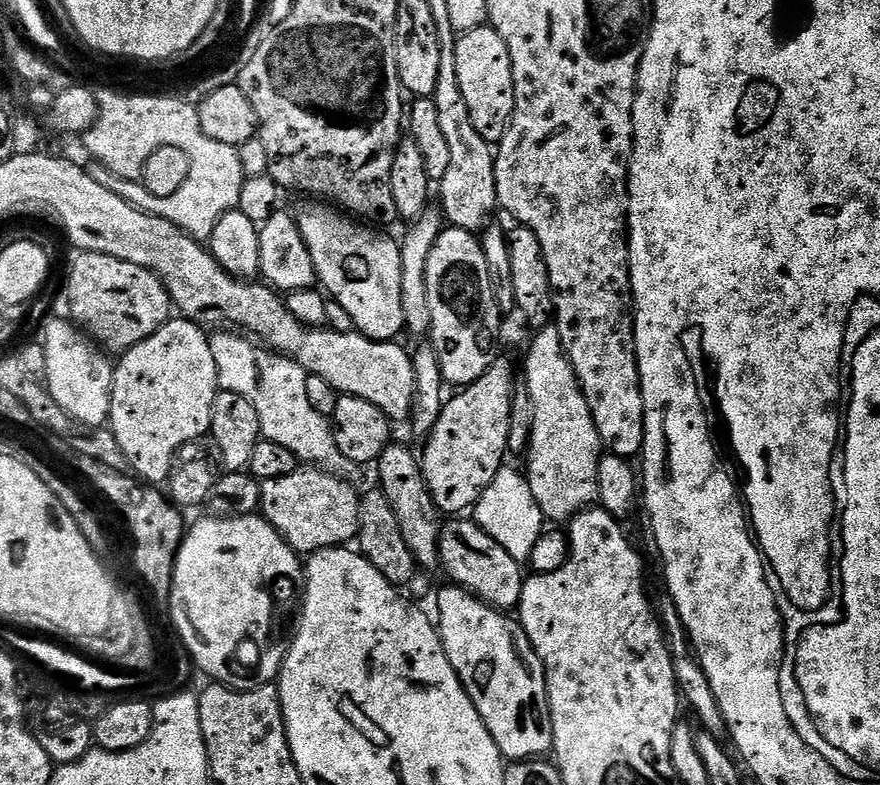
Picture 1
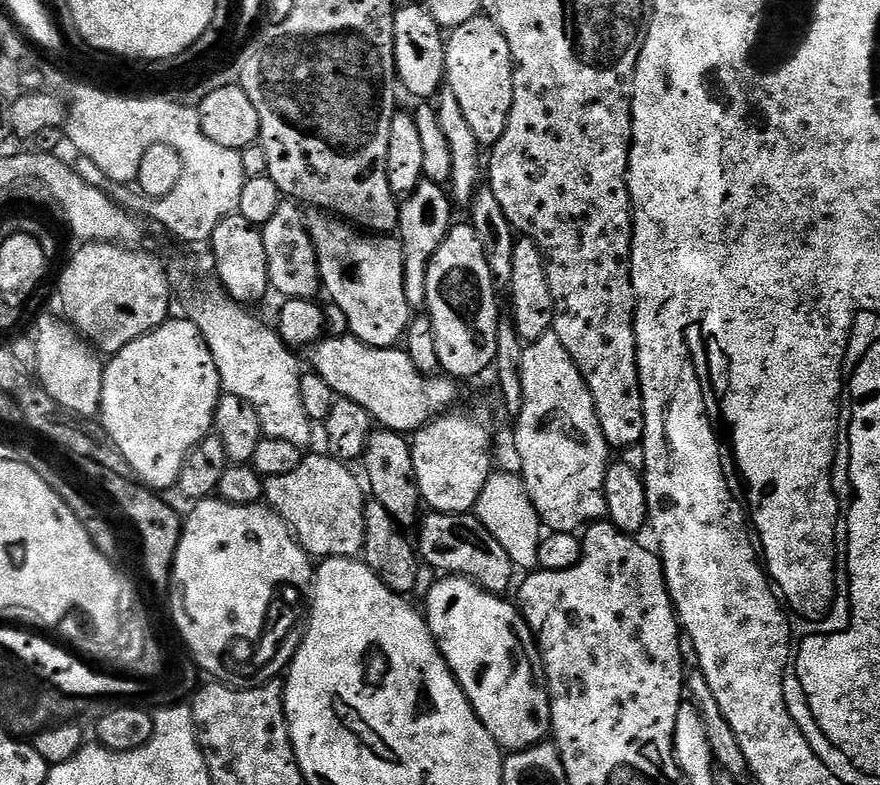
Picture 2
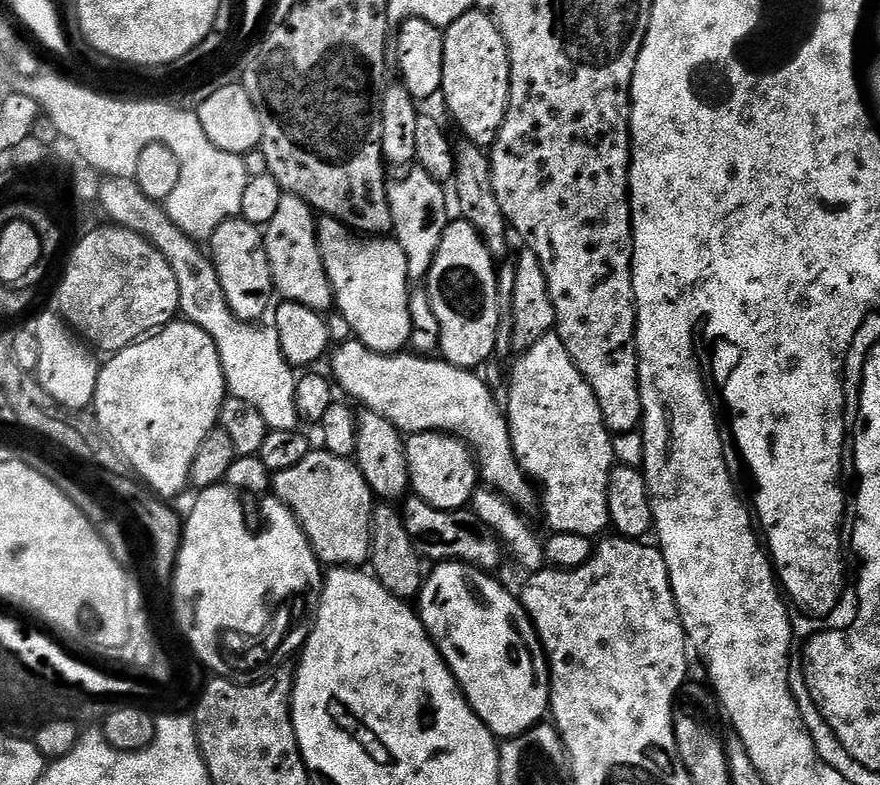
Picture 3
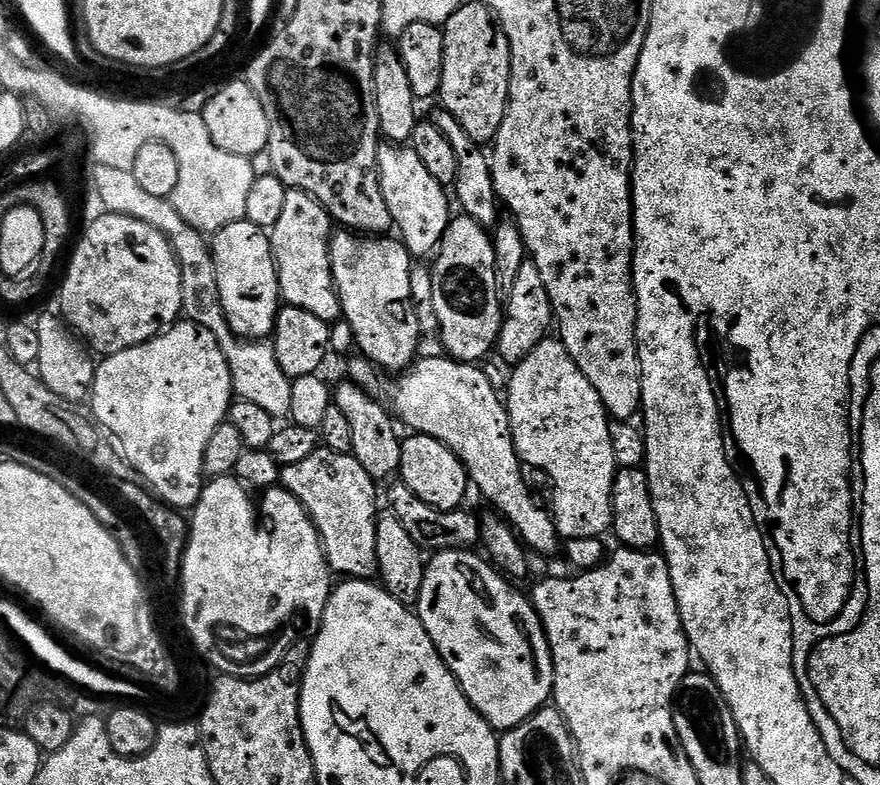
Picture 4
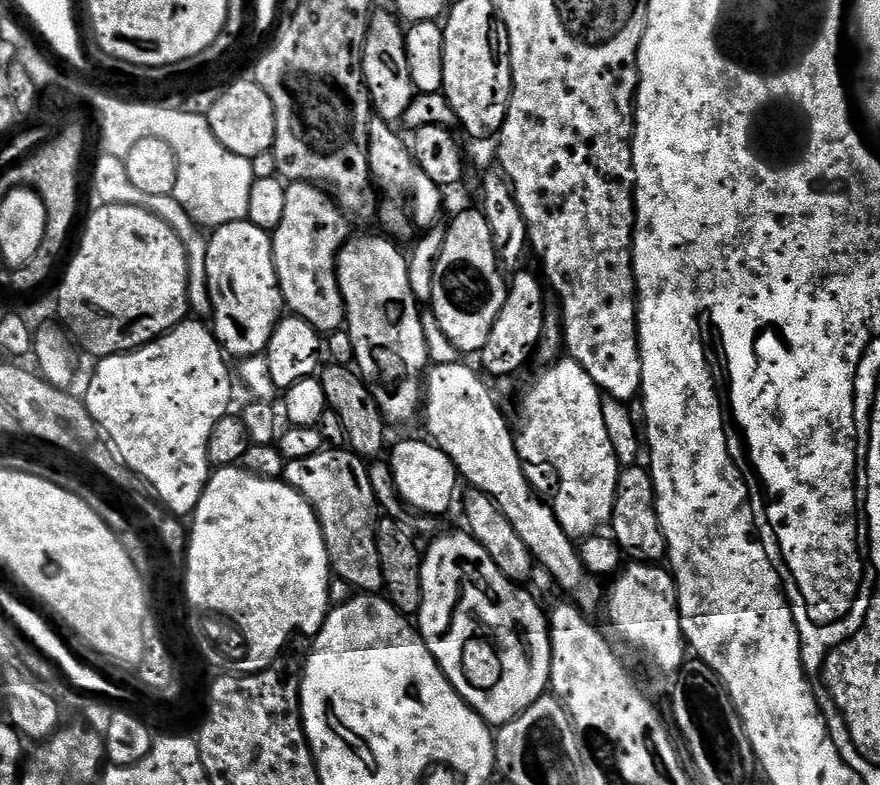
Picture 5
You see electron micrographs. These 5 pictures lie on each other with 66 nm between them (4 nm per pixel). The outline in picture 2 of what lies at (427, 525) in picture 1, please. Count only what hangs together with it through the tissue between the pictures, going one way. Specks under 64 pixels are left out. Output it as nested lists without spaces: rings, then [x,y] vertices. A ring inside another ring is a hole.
[[[373,431],[362,457],[363,464],[365,472],[363,475],[366,477],[366,488],[371,499],[377,504],[386,506],[386,510],[396,519],[401,528],[411,529],[411,524],[413,527],[422,515],[422,501],[416,485],[414,458],[409,437],[399,432]]]

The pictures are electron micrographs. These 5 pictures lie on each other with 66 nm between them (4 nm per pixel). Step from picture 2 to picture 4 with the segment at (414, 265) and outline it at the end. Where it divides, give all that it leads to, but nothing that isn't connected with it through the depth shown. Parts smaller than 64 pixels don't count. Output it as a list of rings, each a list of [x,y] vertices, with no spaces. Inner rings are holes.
[[[391,142],[381,143],[378,150],[378,182],[382,186],[382,198],[392,215],[395,231],[400,231],[399,239],[407,248],[409,256],[431,257],[439,249],[454,216],[449,193],[448,196],[444,193],[447,192],[445,185],[439,184],[434,174],[426,170],[426,165],[410,146]]]

